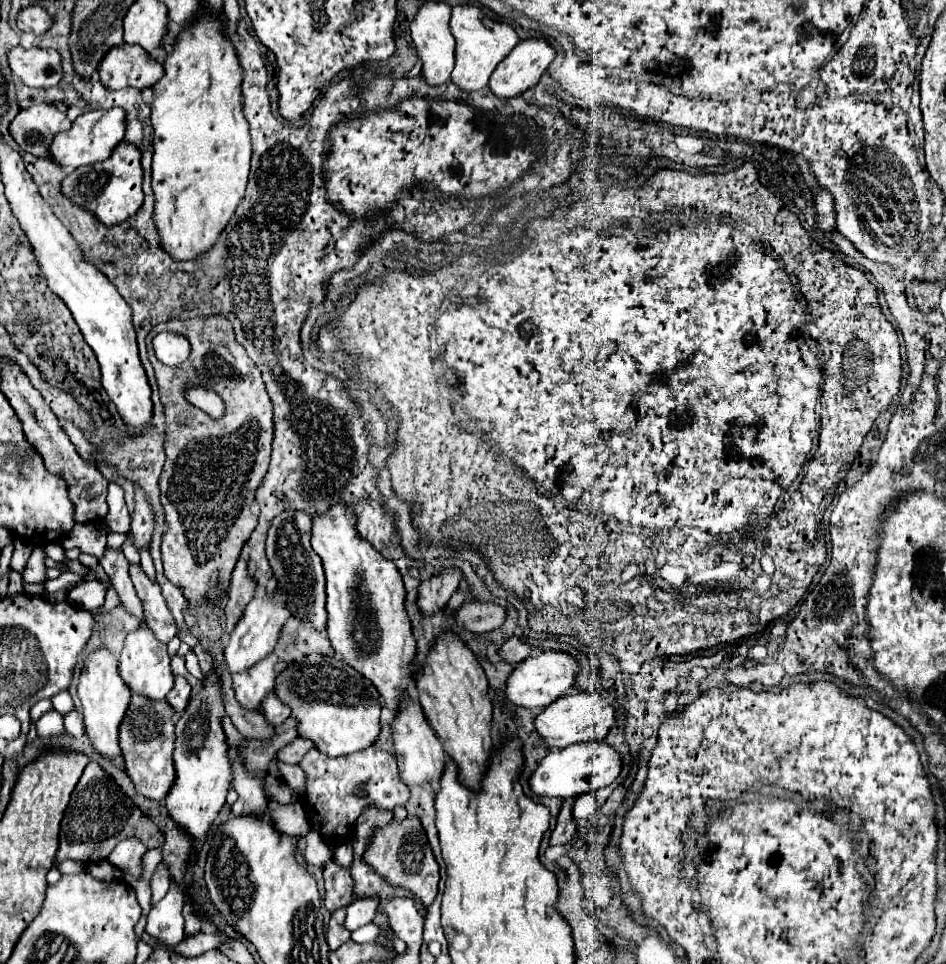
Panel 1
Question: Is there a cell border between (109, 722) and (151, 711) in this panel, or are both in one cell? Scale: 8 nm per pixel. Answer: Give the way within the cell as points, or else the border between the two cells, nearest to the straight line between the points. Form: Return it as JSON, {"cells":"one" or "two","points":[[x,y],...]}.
{"cells":"two","points":[[124,769],[124,762],[122,759],[122,748],[119,744],[118,733],[123,718],[126,716],[126,711],[129,707],[132,693]]}

